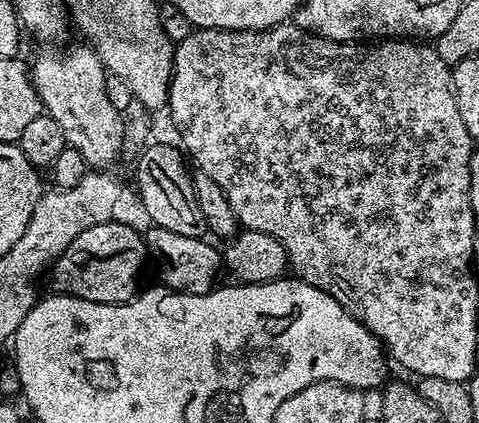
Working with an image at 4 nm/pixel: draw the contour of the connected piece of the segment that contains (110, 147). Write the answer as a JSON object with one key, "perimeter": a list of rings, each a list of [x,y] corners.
{"perimeter":[[[86,44],[72,46],[64,54],[54,48],[42,53],[30,68],[32,82],[43,109],[58,121],[66,136],[67,147],[78,152],[94,170],[106,170],[116,161],[128,138],[123,113],[111,105],[106,95],[107,71],[96,51]]]}

